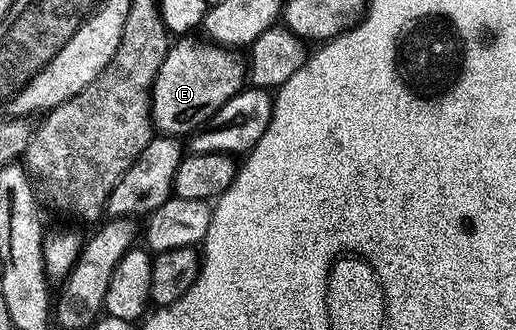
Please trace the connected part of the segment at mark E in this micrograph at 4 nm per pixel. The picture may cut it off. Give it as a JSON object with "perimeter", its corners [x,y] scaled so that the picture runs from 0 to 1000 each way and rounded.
{"perimeter":[[[353,109],[331,136],[326,170],[310,206],[310,218],[298,245],[298,270],[291,303],[291,355],[295,382],[308,409],[328,412],[347,421],[353,406],[359,412],[374,409],[378,400],[393,391],[399,373],[442,315],[473,267],[481,242],[481,200],[467,161],[436,139],[419,139],[401,133],[397,124],[382,127],[382,112]]]}

